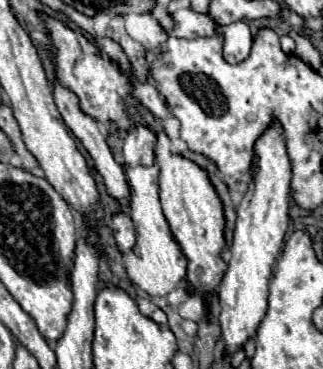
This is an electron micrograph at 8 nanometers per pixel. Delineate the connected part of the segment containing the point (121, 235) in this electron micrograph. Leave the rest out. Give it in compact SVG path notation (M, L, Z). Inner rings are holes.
M117 211L117 213L113 213L111 227L113 227L113 235L115 235L119 251L123 251L123 253L131 251L135 245L135 229L133 229L131 217L125 211Z

